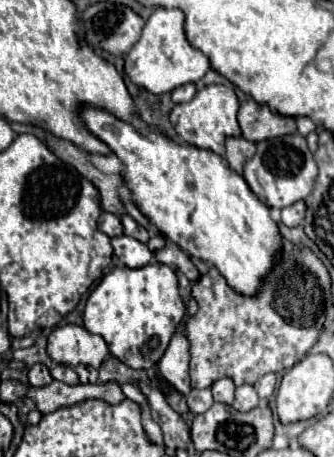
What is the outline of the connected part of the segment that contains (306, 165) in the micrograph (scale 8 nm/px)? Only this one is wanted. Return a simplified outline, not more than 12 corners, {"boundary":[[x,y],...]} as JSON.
{"boundary":[[299,134],[263,140],[243,166],[269,206],[305,200],[317,164]]}

